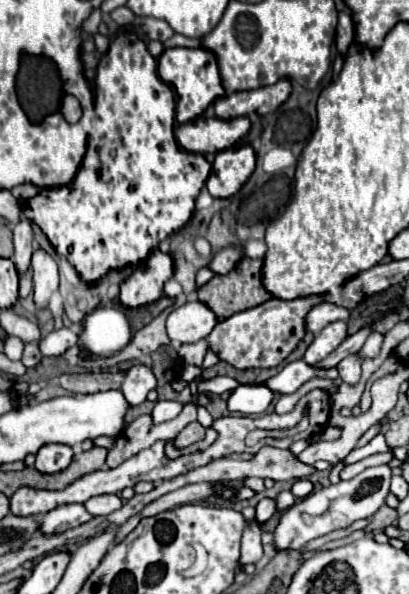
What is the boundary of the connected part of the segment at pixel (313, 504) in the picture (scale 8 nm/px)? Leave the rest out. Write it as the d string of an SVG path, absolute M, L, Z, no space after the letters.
M388 465L370 467L350 481L324 487L316 493L310 493L302 501L296 501L296 505L292 505L282 515L282 519L274 531L274 545L278 549L300 549L316 537L322 537L336 529L344 529L358 519L372 517L386 501L390 477L392 477L392 469Z

